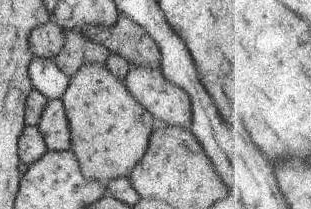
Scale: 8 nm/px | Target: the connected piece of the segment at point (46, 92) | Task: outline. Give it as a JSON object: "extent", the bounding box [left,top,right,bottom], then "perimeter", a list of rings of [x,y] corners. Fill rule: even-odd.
{"extent":[29,58,70,99],"perimeter":[[[33,58],[33,62],[29,64],[29,76],[33,88],[48,99],[61,99],[70,83],[70,78],[54,61],[43,58]]]}

